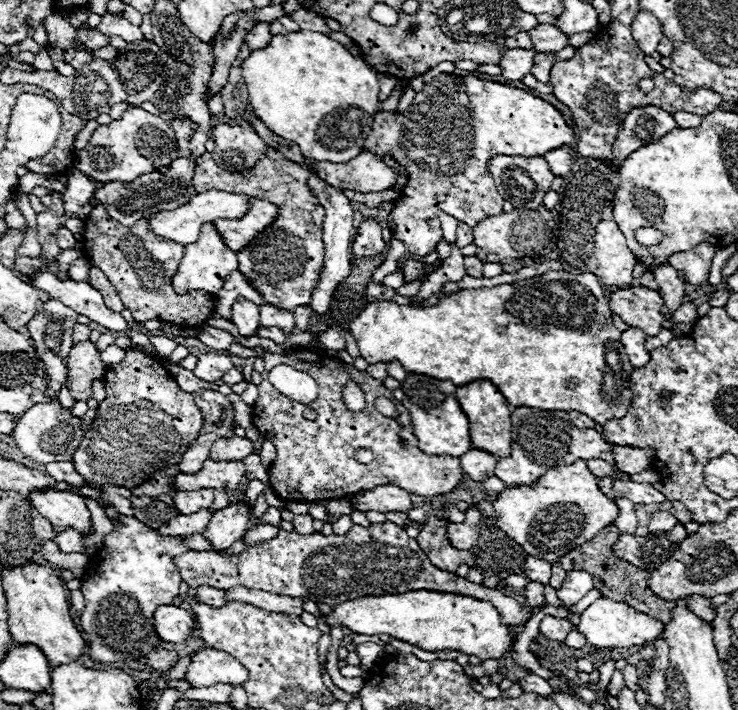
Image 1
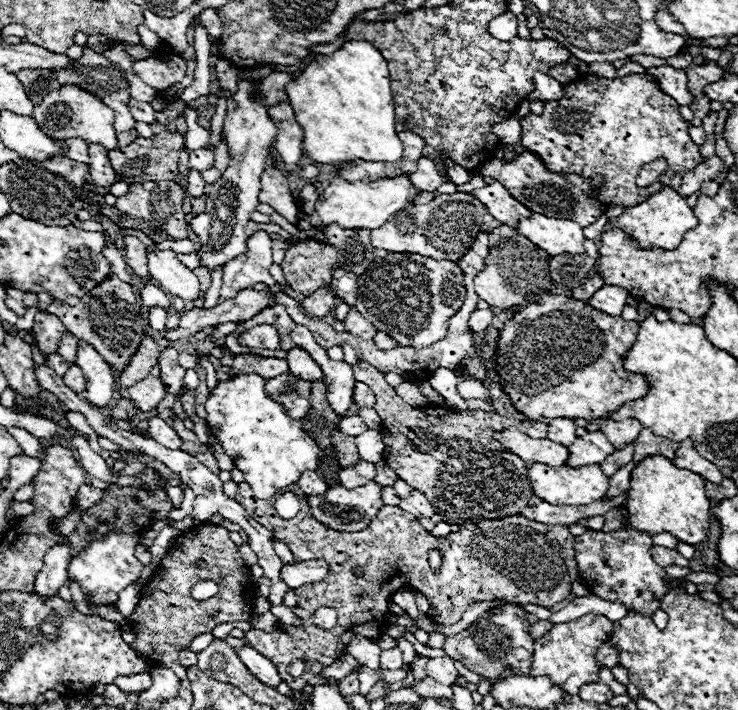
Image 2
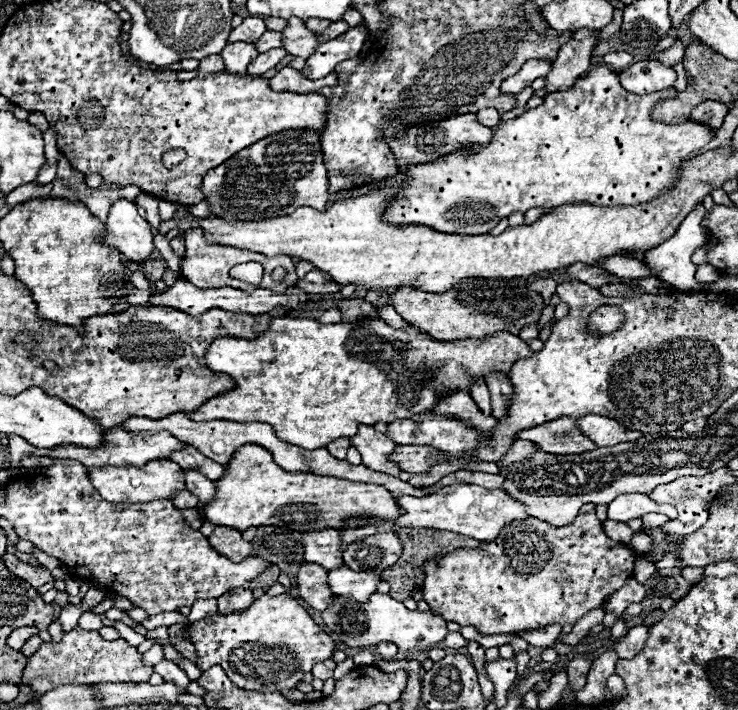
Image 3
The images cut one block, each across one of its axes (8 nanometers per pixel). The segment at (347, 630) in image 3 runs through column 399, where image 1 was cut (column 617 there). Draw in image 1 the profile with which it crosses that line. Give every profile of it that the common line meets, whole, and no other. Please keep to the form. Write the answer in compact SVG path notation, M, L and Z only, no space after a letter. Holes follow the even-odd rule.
M598 598L592 606L588 606L582 612L578 630L586 636L590 646L596 646L596 648L628 648L628 646L644 646L644 644L656 640L662 634L664 624L650 614L634 610L626 602L614 602L610 598Z

